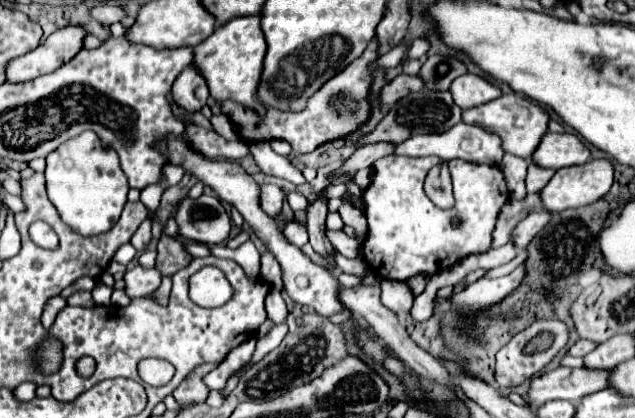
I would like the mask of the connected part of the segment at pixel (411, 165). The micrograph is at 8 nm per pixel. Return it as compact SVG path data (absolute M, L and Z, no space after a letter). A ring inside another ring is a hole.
M393 154L371 166L373 180L363 192L365 216L369 222L363 256L381 278L409 280L415 274L431 276L465 256L481 254L491 248L491 232L495 228L497 214L509 200L509 190L499 166L449 160L455 206L439 210L423 192L423 180L435 164L441 164L437 156L409 158ZM455 216L461 218L459 228L451 224Z

